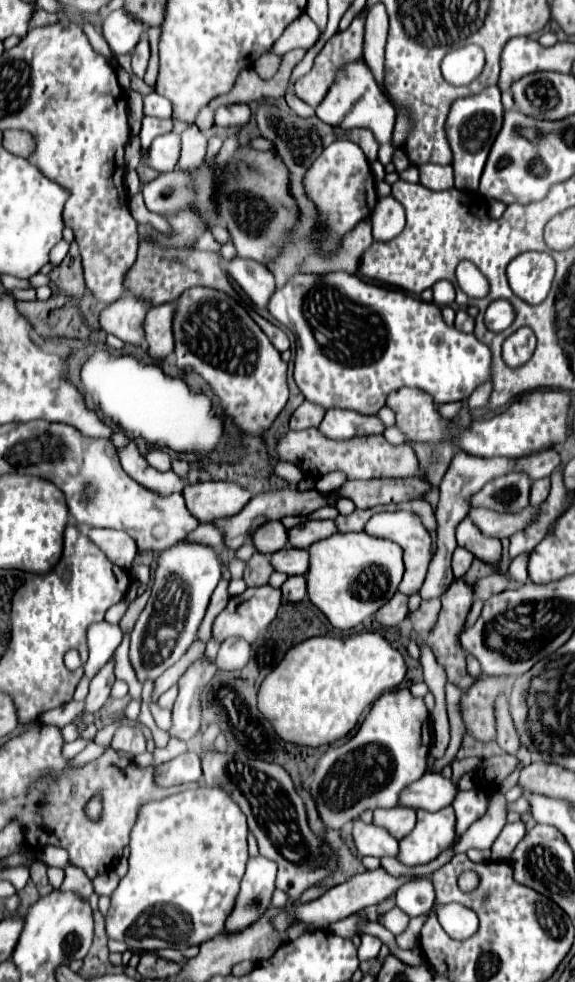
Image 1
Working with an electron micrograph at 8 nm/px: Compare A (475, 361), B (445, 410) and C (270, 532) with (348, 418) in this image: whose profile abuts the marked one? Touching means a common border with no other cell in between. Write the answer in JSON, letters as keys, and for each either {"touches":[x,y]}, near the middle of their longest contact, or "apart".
{"A":{"touches":[352,410]},"B":"apart","C":"apart"}

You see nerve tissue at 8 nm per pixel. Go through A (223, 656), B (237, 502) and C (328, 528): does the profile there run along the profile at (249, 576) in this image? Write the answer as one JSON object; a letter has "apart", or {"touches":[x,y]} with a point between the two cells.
{"A":"apart","B":"apart","C":"apart"}

